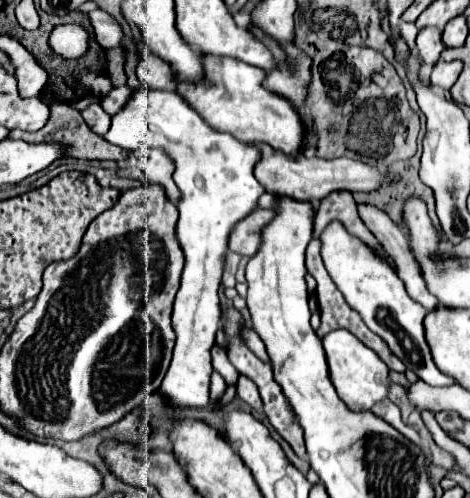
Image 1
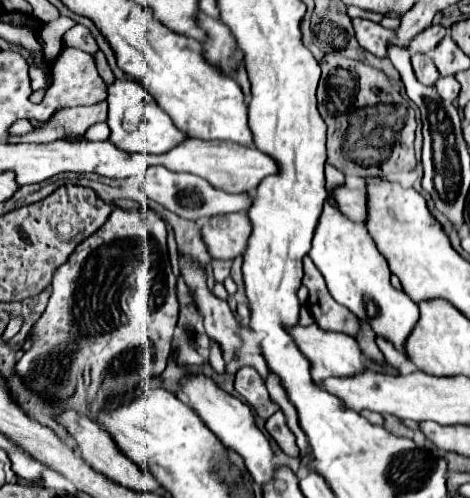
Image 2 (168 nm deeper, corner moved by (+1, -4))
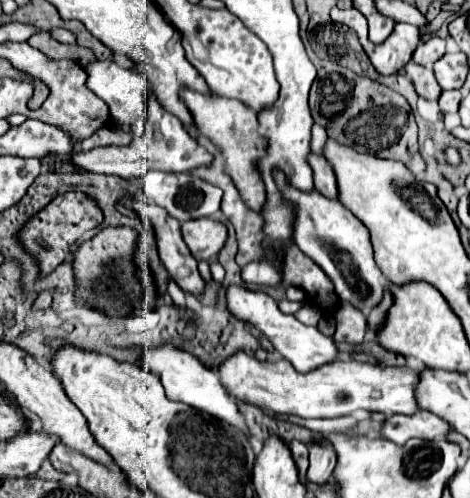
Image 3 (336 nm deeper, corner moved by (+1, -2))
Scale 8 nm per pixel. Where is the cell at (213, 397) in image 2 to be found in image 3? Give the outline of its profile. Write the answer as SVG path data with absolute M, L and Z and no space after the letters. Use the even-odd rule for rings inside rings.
M159 344L159 346L151 346L143 354L143 366L149 368L151 372L159 374L161 384L165 384L163 388L165 388L167 398L185 402L193 408L199 408L199 410L203 410L203 412L207 412L215 418L221 418L221 420L225 420L225 422L229 422L229 424L233 424L233 426L237 426L237 428L241 428L249 434L249 430L245 426L245 420L239 414L237 404L233 402L231 396L227 396L225 388L219 382L219 376L211 368L205 368L193 354L189 354L185 350L179 350L173 344Z

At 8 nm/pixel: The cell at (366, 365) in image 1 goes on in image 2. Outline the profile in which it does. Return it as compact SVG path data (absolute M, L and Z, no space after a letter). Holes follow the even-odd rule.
M311 324L307 328L295 326L291 336L297 340L299 350L309 358L309 362L313 366L313 380L315 382L335 378L335 376L349 378L349 376L357 376L357 374L367 370L365 356L363 356L361 348L353 336L345 336L341 332L325 332L323 328L317 328L317 324Z

